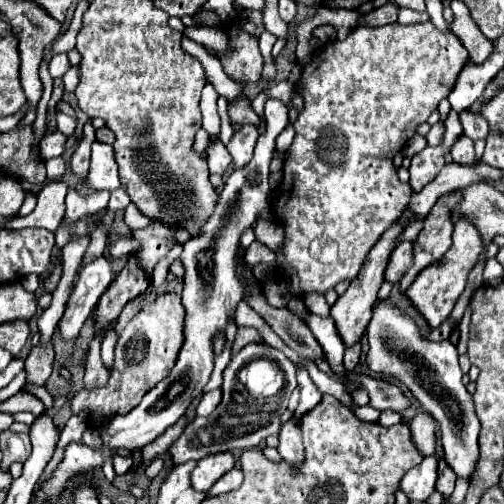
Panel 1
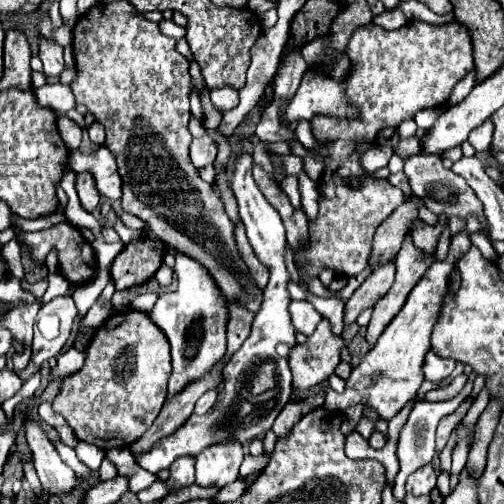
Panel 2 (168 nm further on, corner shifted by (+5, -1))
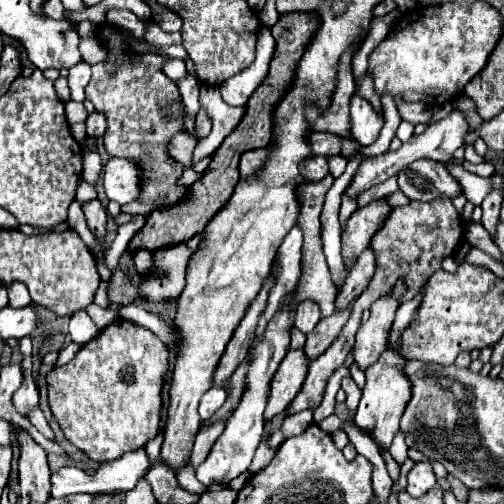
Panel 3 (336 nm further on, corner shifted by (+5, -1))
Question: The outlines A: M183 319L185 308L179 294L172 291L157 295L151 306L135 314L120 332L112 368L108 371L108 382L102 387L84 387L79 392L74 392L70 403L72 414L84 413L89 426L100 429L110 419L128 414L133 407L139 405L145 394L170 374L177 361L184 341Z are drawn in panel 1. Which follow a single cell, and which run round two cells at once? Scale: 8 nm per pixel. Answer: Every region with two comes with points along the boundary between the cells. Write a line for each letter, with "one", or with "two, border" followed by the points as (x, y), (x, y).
A: one

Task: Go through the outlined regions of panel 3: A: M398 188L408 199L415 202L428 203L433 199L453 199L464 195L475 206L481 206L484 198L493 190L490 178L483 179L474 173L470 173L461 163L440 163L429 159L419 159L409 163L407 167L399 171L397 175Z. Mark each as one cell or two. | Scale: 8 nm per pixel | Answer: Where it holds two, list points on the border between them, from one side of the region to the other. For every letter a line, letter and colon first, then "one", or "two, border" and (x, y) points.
A: two, border (445, 164), (445, 169), (459, 185), (462, 193)

